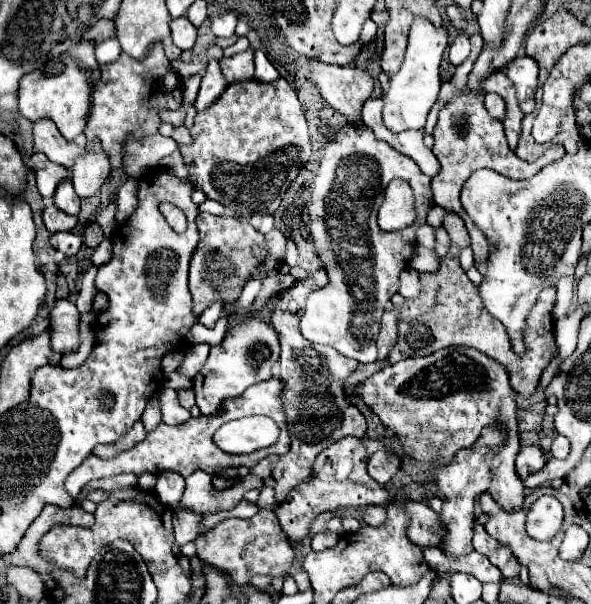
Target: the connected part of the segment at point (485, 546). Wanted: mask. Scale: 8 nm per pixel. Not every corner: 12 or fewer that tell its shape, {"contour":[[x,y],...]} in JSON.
{"contour":[[475,524],[473,548],[491,556],[499,542],[481,524]]}

